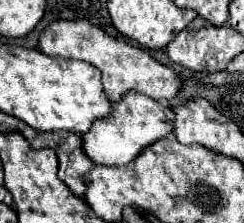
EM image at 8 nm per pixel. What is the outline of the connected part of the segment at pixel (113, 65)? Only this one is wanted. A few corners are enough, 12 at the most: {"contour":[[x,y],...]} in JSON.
{"contour":[[58,19],[38,39],[50,57],[90,61],[112,103],[138,91],[168,103],[170,67],[86,19]]}

